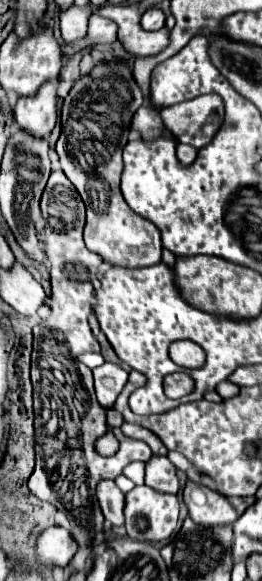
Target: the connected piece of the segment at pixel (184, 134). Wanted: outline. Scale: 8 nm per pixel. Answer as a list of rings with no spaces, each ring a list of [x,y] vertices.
[[[202,94],[184,102],[184,106],[182,102],[160,111],[166,128],[170,128],[176,140],[196,148],[204,148],[212,142],[222,126],[224,114],[222,98],[216,94]]]

